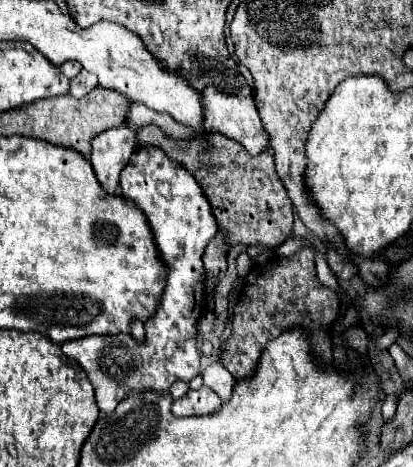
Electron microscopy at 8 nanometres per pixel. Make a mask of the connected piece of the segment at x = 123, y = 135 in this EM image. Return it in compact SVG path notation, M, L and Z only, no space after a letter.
M123 125L119 129L111 129L111 131L103 131L91 141L91 145L93 145L93 153L91 153L89 161L93 165L93 171L95 171L101 187L105 189L107 195L117 195L119 193L119 175L135 149L135 131L129 125Z

